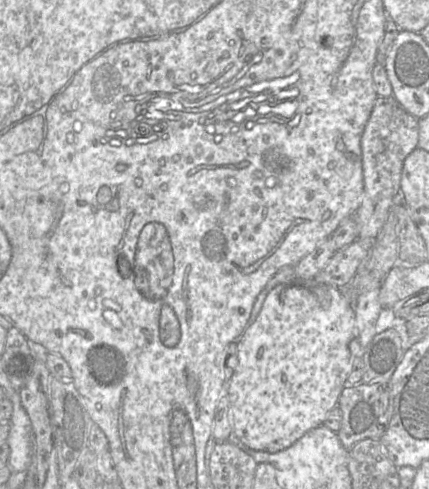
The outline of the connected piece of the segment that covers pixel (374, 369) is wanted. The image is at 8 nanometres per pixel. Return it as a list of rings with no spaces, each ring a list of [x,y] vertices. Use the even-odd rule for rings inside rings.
[[[395,328],[377,333],[364,349],[362,383],[388,383],[407,347]]]

